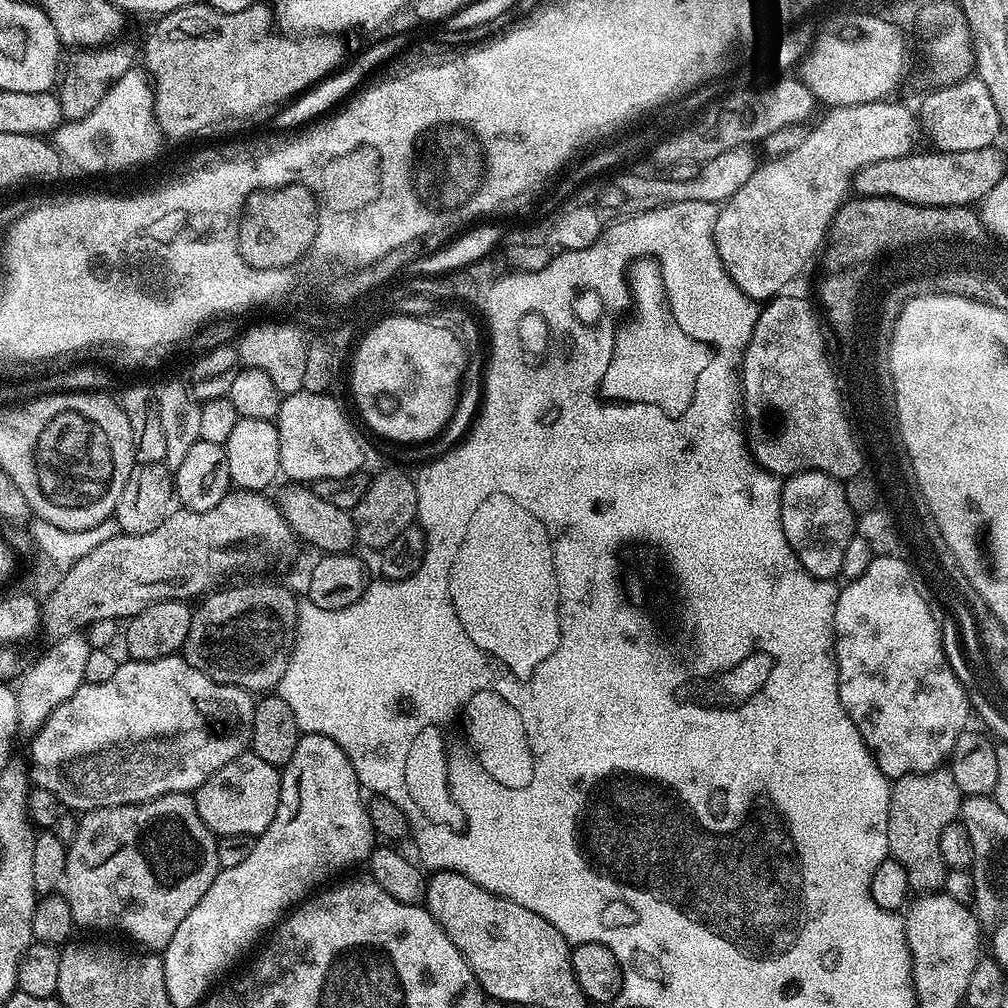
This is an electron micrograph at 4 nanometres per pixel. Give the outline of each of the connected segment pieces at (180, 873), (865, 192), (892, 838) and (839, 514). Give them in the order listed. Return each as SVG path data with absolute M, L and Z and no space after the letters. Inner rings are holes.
M171 792L141 804L106 806L83 813L79 817L75 835L67 843L66 874L62 885L62 895L66 898L66 902L70 902L70 914L74 914L74 922L81 929L121 928L126 935L134 936L140 943L150 947L147 949L162 950L170 942L170 938L174 938L174 930L178 930L179 924L186 919L186 914L190 914L190 910L194 910L194 906L198 906L198 902L202 902L202 894L206 894L206 890L210 890L214 878L220 872L216 842L217 837L212 835L206 822L202 822L202 818L198 814L195 799L186 792Z
M995 147L982 150L962 150L961 152L920 151L914 150L909 156L902 158L882 158L882 162L870 162L862 166L852 176L851 191L857 197L900 199L902 202L920 204L922 207L976 206L986 194L990 194L990 190L994 190L994 186L1006 172Z
M941 766L935 772L916 773L899 777L891 785L888 811L888 850L891 859L897 860L906 870L909 889L916 894L941 891L949 869L942 858L942 832L946 826L957 823L960 815L958 782L952 773Z
M799 472L797 476L789 476L783 481L780 501L782 530L786 534L786 542L790 542L790 550L794 550L800 565L818 580L836 580L842 570L842 557L846 546L858 524L850 502L846 502L843 483L834 476L826 475L825 472Z

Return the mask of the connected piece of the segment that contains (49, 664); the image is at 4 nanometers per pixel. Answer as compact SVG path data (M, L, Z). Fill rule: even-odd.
M83 631L53 639L48 650L32 665L23 669L14 691L18 702L20 728L34 730L44 724L48 715L66 698L70 698L82 685L86 674L86 662L93 647Z

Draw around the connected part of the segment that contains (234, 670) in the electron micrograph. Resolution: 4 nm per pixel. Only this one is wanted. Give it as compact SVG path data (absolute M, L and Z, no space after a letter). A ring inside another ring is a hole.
M248 582L221 587L195 605L182 655L187 664L211 680L245 688L250 694L268 694L279 689L282 674L286 674L286 666L290 666L292 647L296 644L296 624L300 617L298 599L290 589L280 584L244 583Z

